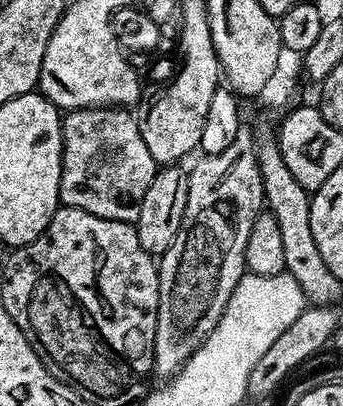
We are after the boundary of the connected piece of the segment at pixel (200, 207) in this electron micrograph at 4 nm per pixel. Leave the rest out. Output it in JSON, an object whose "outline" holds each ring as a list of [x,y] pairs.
{"outline":[[[242,129],[235,141],[227,145],[227,149],[214,155],[205,155],[191,167],[183,225],[175,241],[171,241],[171,249],[167,249],[167,253],[159,259],[159,317],[153,346],[154,376],[176,375],[195,353],[195,349],[201,347],[211,329],[215,329],[235,285],[246,274],[247,236],[251,234],[251,225],[262,214],[264,202],[263,181],[253,154],[253,137],[248,130]]]}

